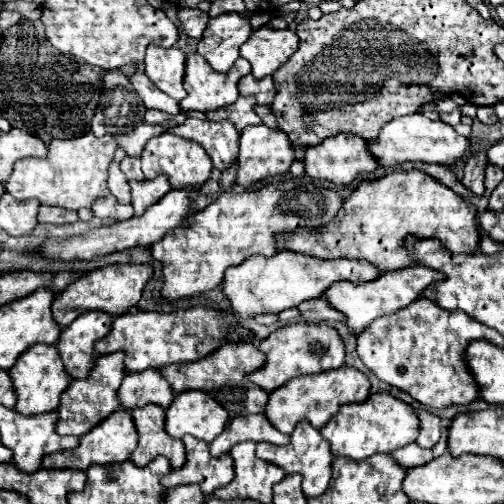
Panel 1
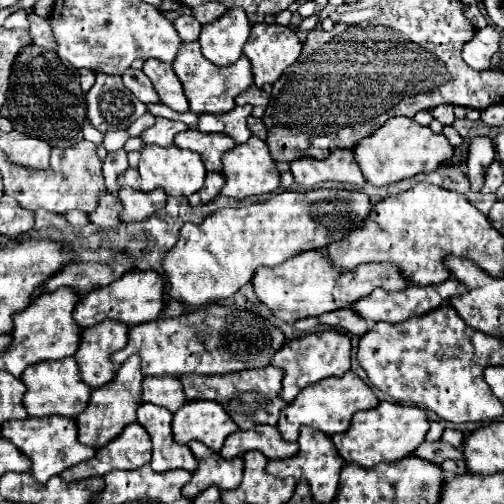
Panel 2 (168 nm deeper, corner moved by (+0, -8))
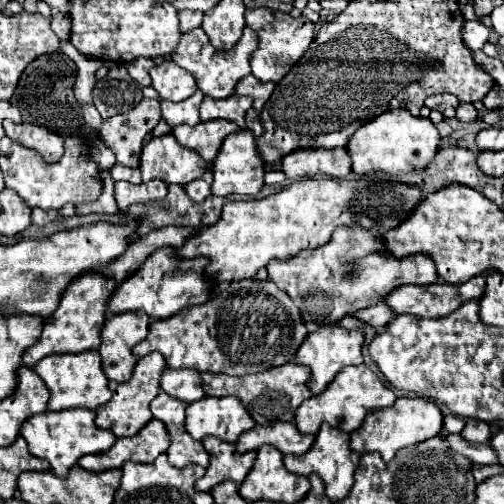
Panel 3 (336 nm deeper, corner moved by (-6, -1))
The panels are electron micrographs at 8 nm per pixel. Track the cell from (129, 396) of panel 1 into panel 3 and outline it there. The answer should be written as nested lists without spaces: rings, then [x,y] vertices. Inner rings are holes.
[[[166,369],[162,373],[162,391],[186,403],[194,403],[204,397],[202,379],[196,369]]]

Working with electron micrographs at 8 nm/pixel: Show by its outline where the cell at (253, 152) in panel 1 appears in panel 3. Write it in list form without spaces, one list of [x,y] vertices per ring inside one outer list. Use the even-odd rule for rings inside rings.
[[[238,129],[236,133],[228,135],[222,143],[216,159],[212,161],[212,195],[256,195],[264,185],[264,161],[256,151],[256,139],[248,129]]]

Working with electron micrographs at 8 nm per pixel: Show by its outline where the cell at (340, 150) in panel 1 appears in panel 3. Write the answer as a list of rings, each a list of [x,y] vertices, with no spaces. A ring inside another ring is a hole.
[[[296,149],[284,157],[282,171],[290,181],[314,175],[346,177],[352,173],[352,161],[346,149]]]

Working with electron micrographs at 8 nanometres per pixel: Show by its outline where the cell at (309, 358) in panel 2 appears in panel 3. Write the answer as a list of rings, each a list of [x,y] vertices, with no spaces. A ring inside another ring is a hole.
[[[322,325],[314,333],[306,337],[306,341],[300,345],[296,353],[296,363],[306,365],[312,369],[312,393],[322,393],[332,379],[348,365],[362,365],[362,343],[364,343],[364,329],[344,329],[340,325]]]

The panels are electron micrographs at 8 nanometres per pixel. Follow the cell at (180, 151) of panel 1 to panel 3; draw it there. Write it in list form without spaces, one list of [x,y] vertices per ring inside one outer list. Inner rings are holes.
[[[172,135],[150,139],[140,157],[142,181],[162,179],[164,183],[186,185],[208,169],[208,163],[202,161],[198,153],[182,147]]]

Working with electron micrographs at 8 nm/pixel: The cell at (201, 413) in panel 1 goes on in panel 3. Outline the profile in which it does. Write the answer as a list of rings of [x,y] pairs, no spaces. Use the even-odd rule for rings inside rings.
[[[204,397],[186,409],[186,429],[194,439],[214,435],[222,441],[236,443],[256,421],[250,417],[238,397]]]

